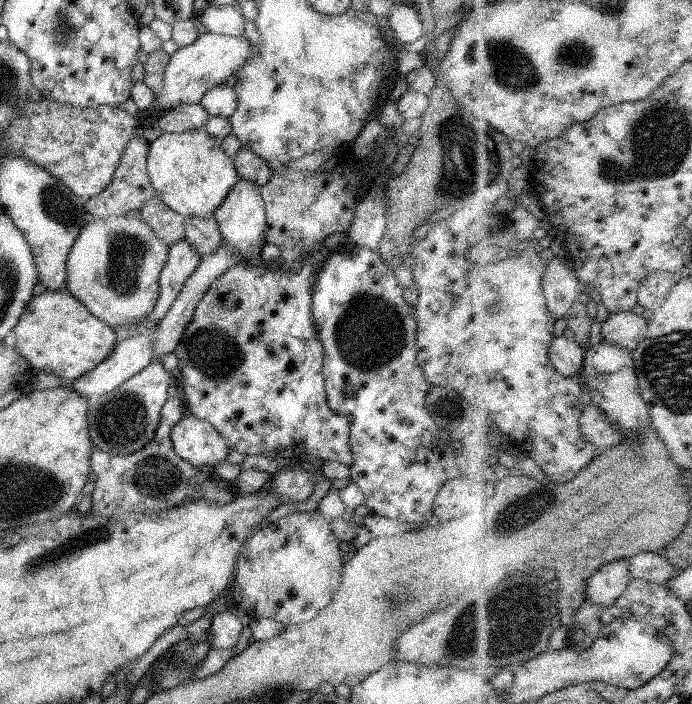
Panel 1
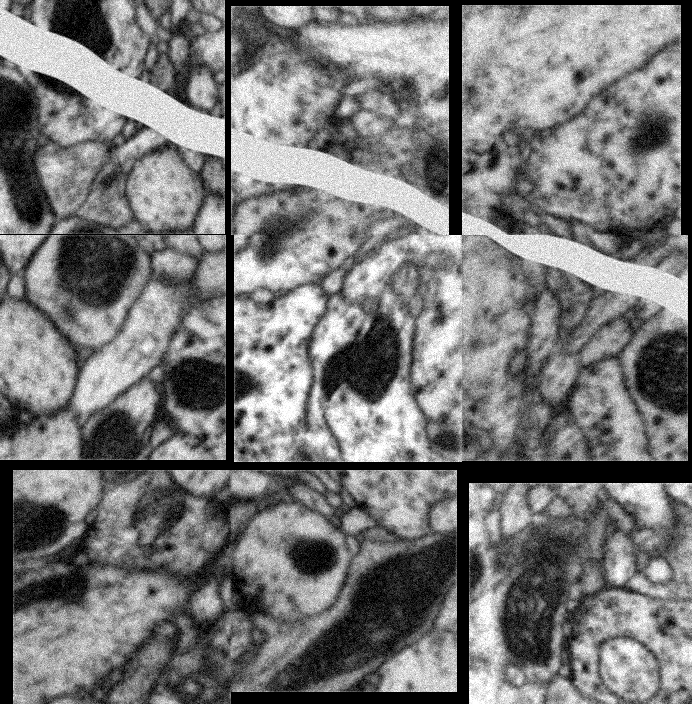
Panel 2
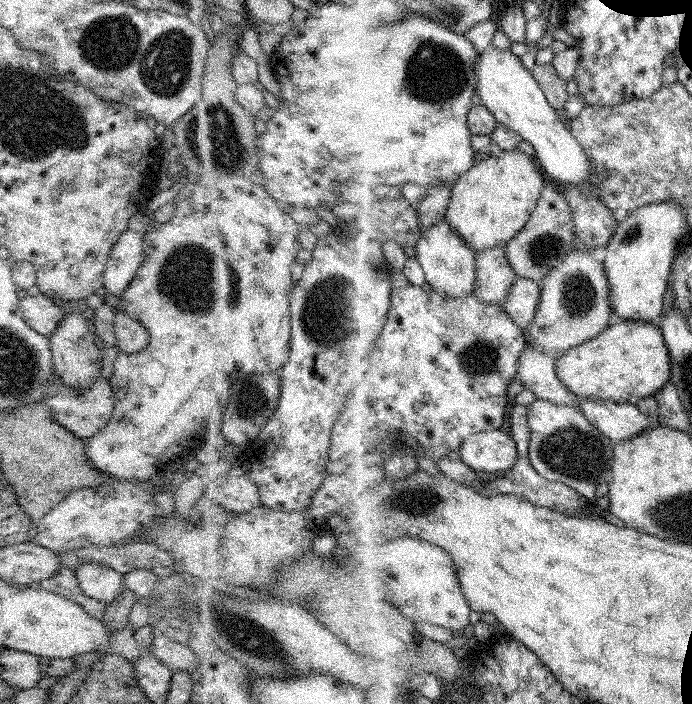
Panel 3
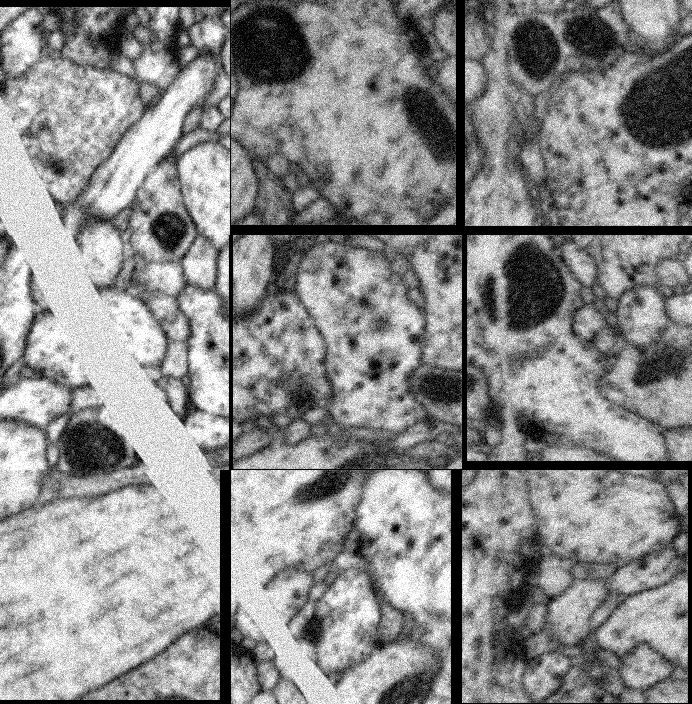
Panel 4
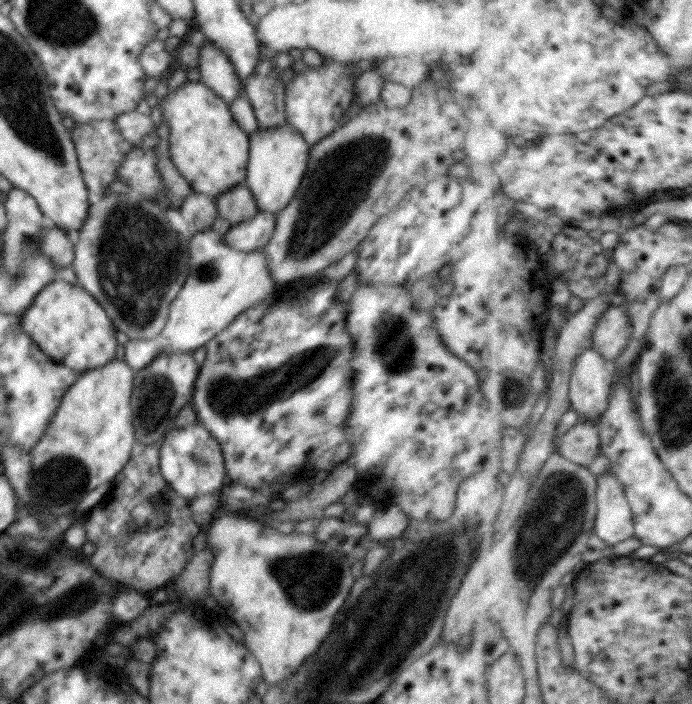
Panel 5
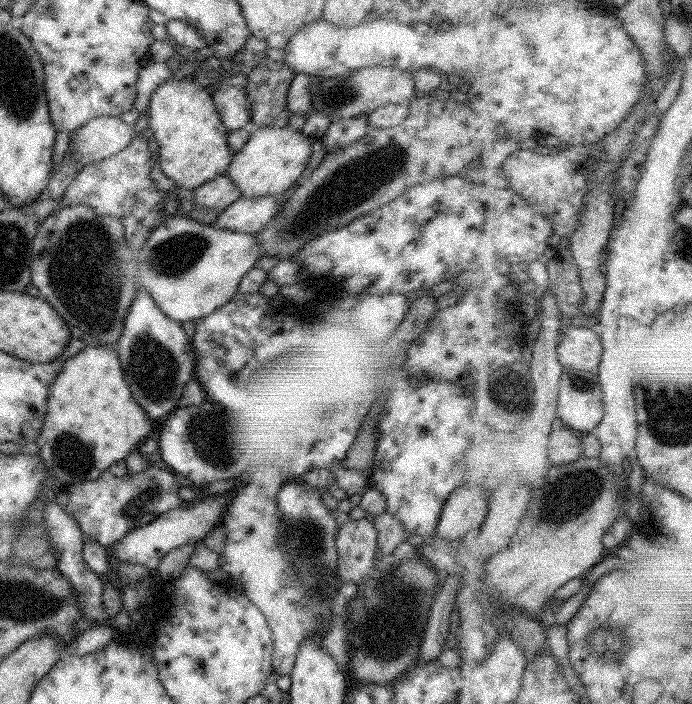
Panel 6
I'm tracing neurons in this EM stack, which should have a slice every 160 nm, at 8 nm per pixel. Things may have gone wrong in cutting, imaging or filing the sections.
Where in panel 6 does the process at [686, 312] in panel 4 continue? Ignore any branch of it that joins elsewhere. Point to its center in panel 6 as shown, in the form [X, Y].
[581, 349]

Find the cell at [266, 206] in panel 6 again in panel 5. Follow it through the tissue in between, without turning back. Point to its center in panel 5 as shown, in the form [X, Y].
[257, 233]

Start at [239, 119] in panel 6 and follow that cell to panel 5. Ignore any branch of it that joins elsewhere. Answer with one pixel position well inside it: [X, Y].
[216, 71]

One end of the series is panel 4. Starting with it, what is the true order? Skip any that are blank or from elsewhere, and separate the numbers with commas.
4, 3, 1, 2, 5, 6

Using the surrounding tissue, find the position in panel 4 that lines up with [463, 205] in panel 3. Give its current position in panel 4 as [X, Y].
[235, 167]

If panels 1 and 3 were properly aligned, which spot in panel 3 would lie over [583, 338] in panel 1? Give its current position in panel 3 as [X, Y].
[107, 328]

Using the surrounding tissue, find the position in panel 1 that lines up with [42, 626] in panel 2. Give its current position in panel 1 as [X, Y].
[52, 602]

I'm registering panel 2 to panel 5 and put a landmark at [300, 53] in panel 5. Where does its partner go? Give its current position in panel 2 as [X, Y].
[248, 73]

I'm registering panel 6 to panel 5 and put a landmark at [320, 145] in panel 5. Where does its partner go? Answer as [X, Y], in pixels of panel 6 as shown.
[305, 163]

